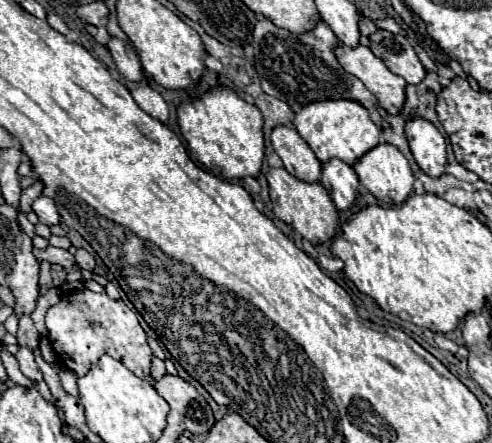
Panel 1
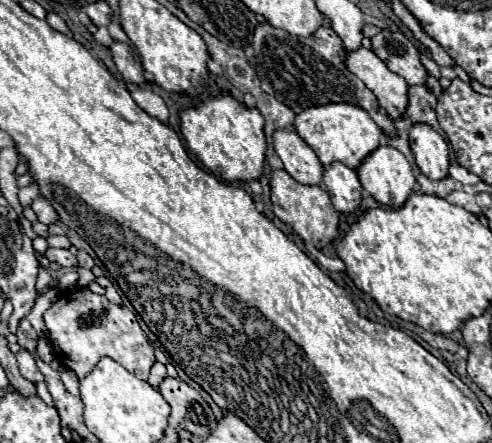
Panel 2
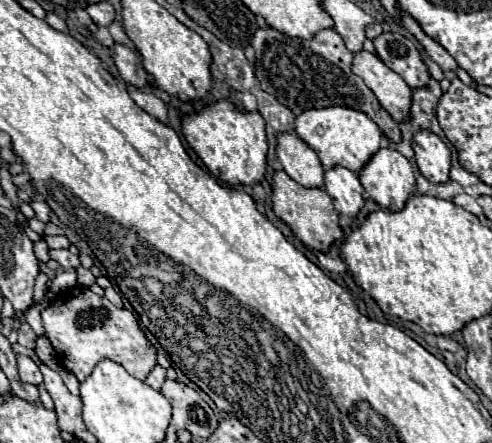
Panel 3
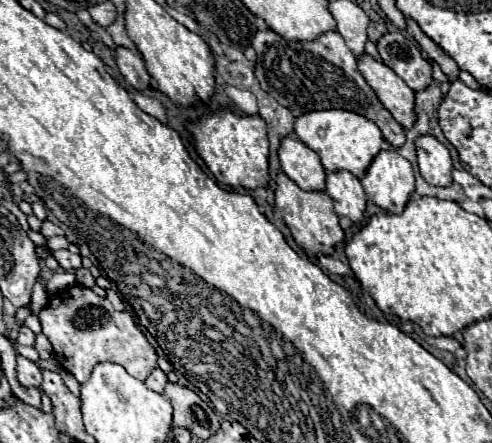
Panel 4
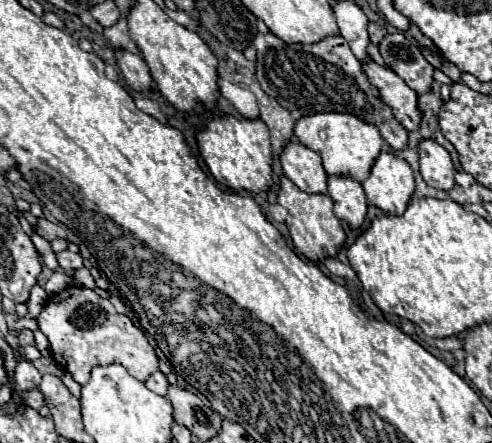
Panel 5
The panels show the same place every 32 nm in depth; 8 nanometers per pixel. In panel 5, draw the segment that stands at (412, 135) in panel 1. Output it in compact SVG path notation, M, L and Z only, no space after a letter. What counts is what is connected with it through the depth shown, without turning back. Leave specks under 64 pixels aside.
M434 140L420 142L420 172L428 186L448 190L454 182L454 164L446 148L436 144Z

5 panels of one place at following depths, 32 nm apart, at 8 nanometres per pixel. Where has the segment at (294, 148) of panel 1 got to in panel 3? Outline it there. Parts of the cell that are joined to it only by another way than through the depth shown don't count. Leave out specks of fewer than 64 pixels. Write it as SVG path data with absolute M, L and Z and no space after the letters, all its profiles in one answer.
M294 132L278 134L278 160L284 172L304 188L322 188L324 186L324 166L320 164L318 154L302 142Z

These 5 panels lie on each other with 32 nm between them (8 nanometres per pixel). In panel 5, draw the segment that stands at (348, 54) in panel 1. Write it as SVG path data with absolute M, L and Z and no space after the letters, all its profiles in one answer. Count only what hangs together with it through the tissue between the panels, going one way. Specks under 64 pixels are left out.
M364 62L368 80L380 90L380 98L394 110L396 120L410 132L420 128L420 108L418 94L408 88L408 84L390 68L384 68L376 62Z

